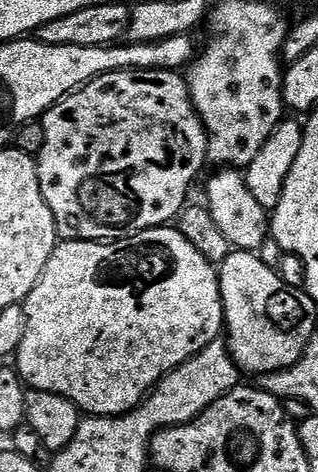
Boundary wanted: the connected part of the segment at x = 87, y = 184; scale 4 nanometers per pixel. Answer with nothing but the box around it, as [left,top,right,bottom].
[37,70,208,242]

